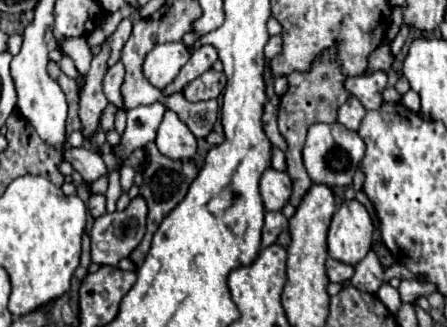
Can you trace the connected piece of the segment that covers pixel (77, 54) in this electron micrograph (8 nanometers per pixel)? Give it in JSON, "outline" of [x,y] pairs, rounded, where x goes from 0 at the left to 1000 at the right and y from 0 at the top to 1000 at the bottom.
{"outline":[[[139,116],[139,122],[130,122],[130,147],[143,171],[157,171],[166,183],[166,202],[179,226],[170,239],[174,275],[183,275],[188,239],[197,226],[197,202],[201,202],[201,183],[206,183],[206,159],[201,159],[192,122],[188,116]]]}

